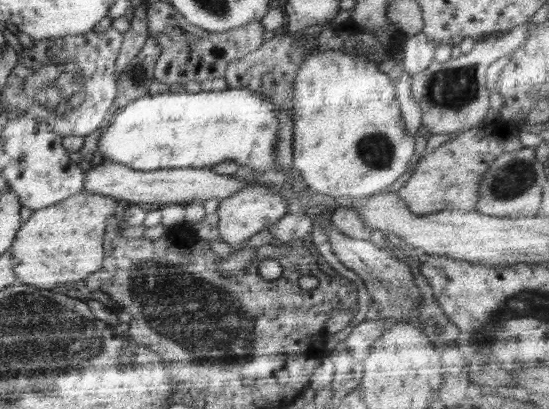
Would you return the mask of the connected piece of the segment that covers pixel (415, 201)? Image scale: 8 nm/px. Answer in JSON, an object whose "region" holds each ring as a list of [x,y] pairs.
{"region":[[[500,117],[489,123],[464,130],[460,136],[442,144],[432,152],[424,151],[414,173],[401,187],[398,196],[416,215],[424,216],[444,210],[472,211],[477,209],[479,185],[490,164],[503,153],[522,149],[519,134],[525,130],[519,119]]]}

